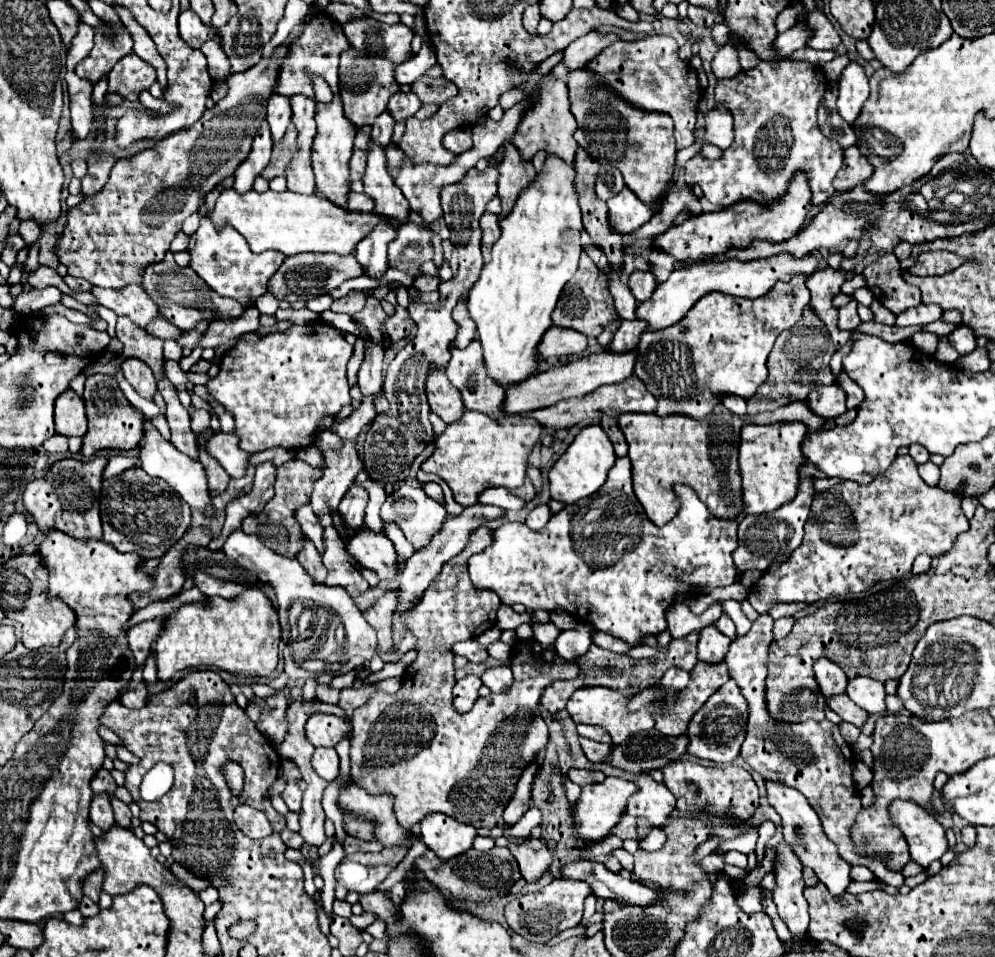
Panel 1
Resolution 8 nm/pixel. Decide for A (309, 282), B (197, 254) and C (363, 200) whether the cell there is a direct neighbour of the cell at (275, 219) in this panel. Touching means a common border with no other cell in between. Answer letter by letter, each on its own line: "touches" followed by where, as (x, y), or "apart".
A: touches (320, 252)
B: touches (243, 238)
C: touches (358, 212)

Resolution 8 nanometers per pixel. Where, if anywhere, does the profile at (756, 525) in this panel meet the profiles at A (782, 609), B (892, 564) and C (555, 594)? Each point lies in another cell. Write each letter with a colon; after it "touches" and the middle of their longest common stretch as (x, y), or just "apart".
A: apart
B: touches (802, 537)
C: touches (736, 548)

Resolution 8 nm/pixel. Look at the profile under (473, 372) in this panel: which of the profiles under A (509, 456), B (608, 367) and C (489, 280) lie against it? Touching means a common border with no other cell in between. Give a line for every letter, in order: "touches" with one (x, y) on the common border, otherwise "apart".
A: touches (485, 414)
B: touches (504, 402)
C: touches (485, 367)

